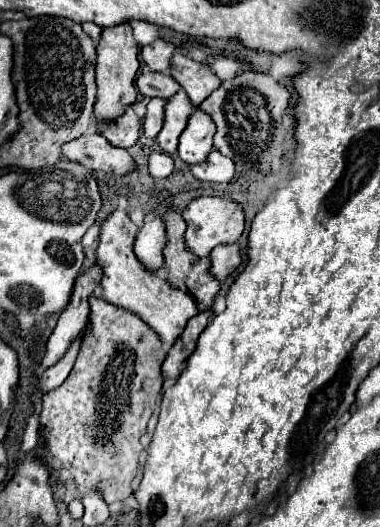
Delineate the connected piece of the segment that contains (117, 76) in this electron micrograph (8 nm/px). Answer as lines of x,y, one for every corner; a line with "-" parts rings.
118,24
114,28
104,28
102,40
98,44
98,64
96,64
96,104
94,104
94,118
98,124
112,124
118,116
124,114
128,104
136,100
134,76
140,68
138,62
138,44
132,36
130,24

